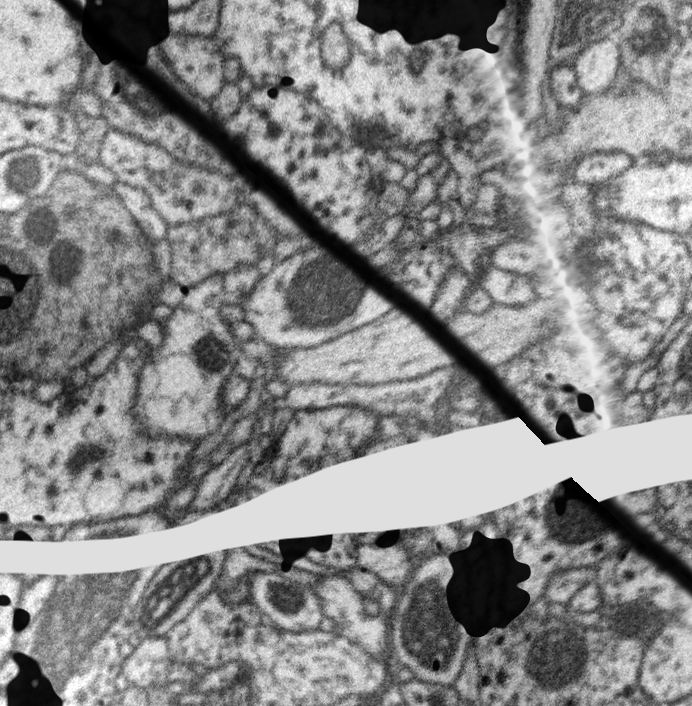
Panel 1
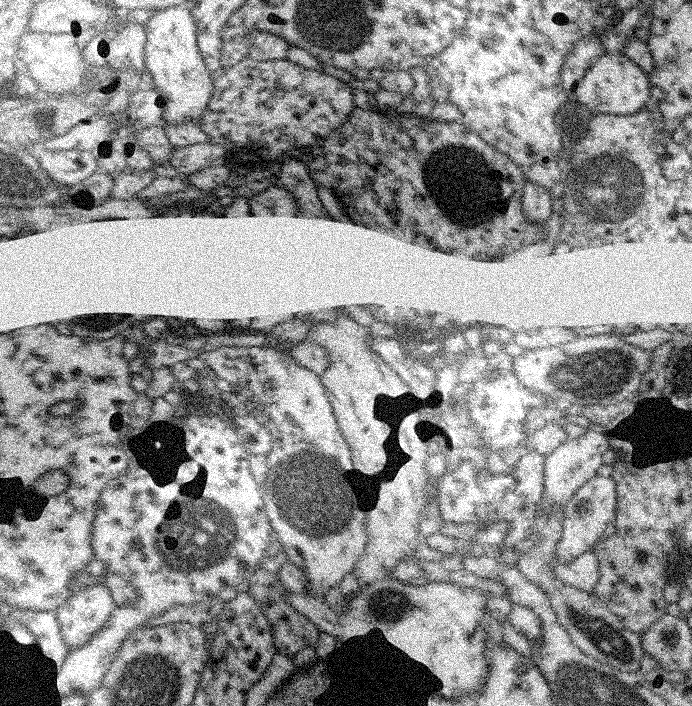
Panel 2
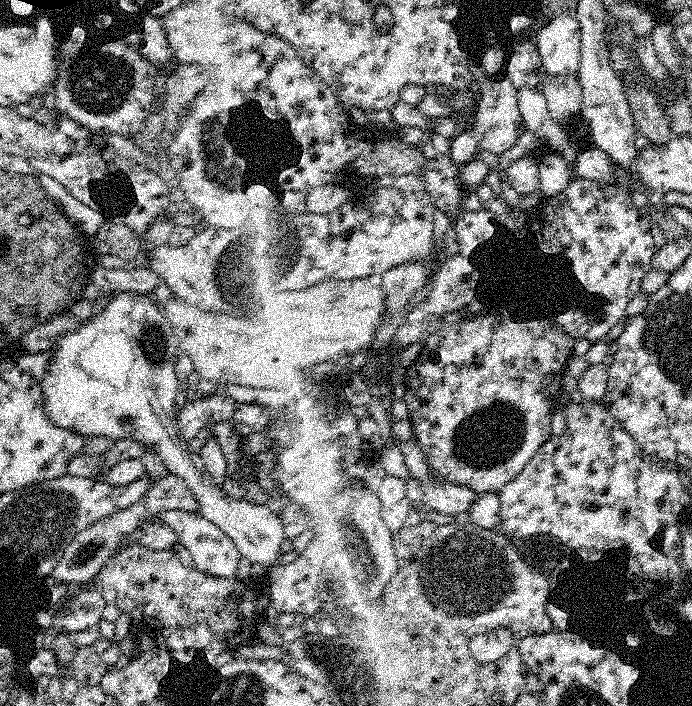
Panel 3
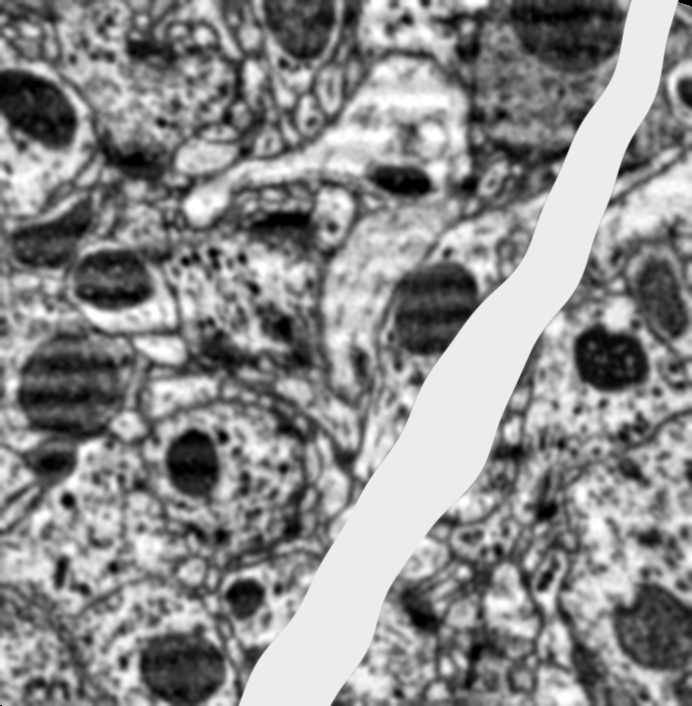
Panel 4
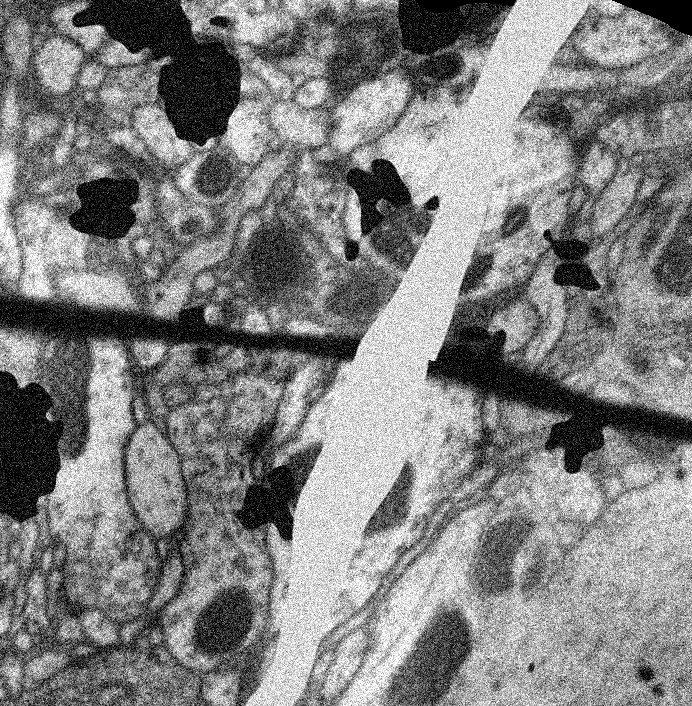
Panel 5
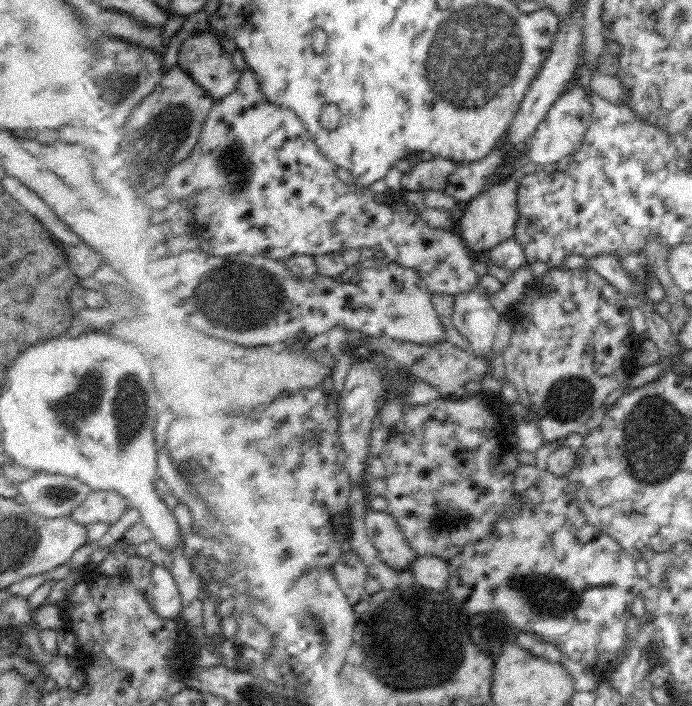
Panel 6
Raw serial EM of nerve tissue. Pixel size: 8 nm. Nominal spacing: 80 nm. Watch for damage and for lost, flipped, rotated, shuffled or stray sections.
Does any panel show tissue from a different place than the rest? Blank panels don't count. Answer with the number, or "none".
5

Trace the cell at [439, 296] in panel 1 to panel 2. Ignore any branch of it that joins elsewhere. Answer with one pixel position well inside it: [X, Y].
[308, 354]

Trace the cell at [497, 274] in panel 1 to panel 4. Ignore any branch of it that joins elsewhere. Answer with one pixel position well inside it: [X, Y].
[419, 557]

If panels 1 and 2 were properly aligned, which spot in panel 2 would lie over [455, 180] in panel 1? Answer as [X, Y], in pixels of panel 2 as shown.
[167, 364]

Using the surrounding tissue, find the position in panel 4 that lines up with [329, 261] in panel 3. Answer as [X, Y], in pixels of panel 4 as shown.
[390, 373]

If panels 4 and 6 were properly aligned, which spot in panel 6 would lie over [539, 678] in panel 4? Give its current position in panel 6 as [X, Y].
[554, 156]

